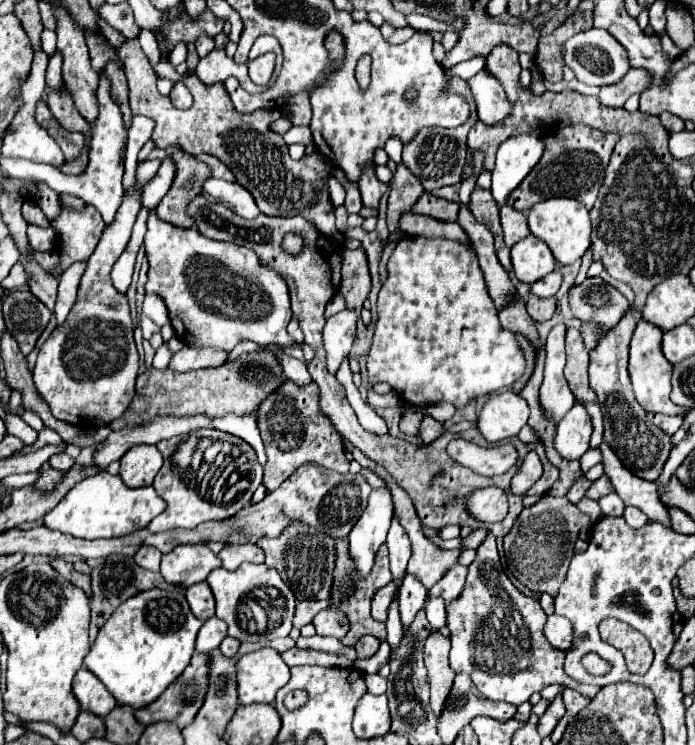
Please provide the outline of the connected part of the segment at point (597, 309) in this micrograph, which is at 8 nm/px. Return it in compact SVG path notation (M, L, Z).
M601 277L585 279L583 285L571 287L569 301L575 317L583 323L595 323L603 331L613 329L629 309L629 301Z

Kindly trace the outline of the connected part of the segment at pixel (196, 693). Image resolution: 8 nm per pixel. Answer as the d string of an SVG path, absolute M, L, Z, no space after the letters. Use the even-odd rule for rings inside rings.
M195 653L191 657L191 663L187 665L187 669L179 675L179 679L175 679L161 695L159 699L155 699L153 703L149 703L147 707L139 709L137 711L137 719L143 723L143 725L149 725L149 723L157 723L157 721L171 721L175 723L179 729L187 727L197 711L201 709L203 701L205 701L205 695L207 695L207 657L209 655L203 655L203 653Z

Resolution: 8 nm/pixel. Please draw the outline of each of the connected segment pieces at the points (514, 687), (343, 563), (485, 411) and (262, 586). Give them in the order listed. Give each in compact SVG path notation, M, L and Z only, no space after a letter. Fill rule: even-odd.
M491 533L477 547L475 561L469 565L463 593L455 601L451 601L445 611L447 627L451 631L451 669L455 673L469 673L471 681L483 697L491 701L507 701L513 705L521 705L549 683L577 689L579 693L585 693L589 697L599 692L599 686L579 683L565 675L565 653L553 649L553 645L543 637L543 625L547 621L547 615L543 613L537 599L525 597L507 579L499 563L495 537ZM477 649L485 649L481 657L477 657Z
M335 539L335 553L337 553L337 559L335 559L335 585L331 587L331 607L337 609L337 611L343 611L349 619L349 633L341 639L343 645L347 647L355 647L355 643L363 637L363 635L373 635L377 637L379 641L385 641L387 633L385 633L385 625L375 621L369 613L369 603L371 603L371 597L377 589L381 589L383 585L387 585L393 577L391 577L391 571L389 571L389 553L387 553L387 545L381 545L377 555L375 555L375 565L371 569L371 573L367 577L355 577L355 563L351 561L351 555L349 555L349 541L347 539Z
M497 393L493 395L481 409L477 427L481 435L489 443L503 441L507 437L515 437L523 425L527 425L529 419L529 405L527 401L513 393Z
M243 563L235 571L219 567L209 573L207 583L217 601L217 617L229 625L231 637L239 641L261 641L289 635L293 627L295 597L275 569L255 563Z

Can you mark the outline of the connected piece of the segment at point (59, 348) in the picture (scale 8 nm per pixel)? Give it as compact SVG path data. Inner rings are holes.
M143 161L137 167L137 183L123 197L119 213L111 225L105 227L103 237L89 257L83 273L79 295L69 311L69 317L57 327L43 343L33 369L33 383L43 401L51 407L51 413L71 425L103 427L121 417L135 395L135 379L139 369L139 355L133 341L133 323L129 317L127 297L117 293L111 285L111 265L123 253L135 217L141 209L141 189L155 175L161 161Z

